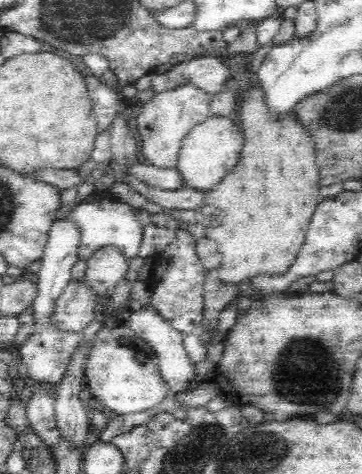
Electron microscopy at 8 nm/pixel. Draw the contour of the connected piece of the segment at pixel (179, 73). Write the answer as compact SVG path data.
M224 56L197 57L173 65L165 74L155 74L150 89L155 94L161 94L191 85L213 98L225 87L227 78L233 74L233 67L225 62Z

